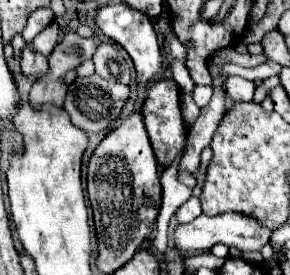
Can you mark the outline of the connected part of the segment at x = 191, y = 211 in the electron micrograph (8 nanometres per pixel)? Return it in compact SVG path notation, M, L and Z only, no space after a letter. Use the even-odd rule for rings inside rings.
M189 198L175 214L179 222L193 222L197 216L202 214L201 203L199 198Z

